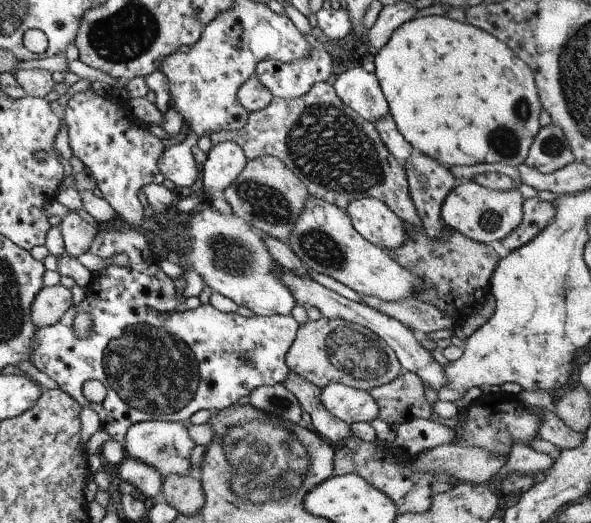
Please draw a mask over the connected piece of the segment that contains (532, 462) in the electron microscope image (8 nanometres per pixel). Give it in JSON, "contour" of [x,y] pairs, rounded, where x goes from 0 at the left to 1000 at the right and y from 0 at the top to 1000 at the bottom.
{"contour":[[[878,841],[866,845],[856,887],[832,910],[827,924],[844,931],[846,918],[863,902],[880,906],[917,906],[936,889],[937,878],[927,868],[909,864],[898,853]]]}

